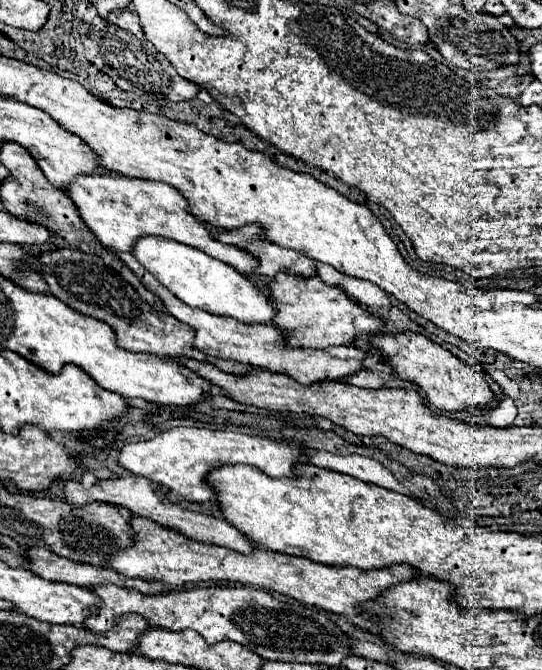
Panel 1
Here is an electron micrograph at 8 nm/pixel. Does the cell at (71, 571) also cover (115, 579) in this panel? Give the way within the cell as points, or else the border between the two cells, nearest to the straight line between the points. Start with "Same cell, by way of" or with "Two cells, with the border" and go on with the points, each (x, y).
Same cell, by way of (93, 579)

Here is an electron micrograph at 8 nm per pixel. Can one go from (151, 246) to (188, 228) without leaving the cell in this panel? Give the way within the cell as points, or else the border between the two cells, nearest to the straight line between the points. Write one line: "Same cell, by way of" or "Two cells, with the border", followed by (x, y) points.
Two cells, with the border (132, 252), (137, 242), (143, 238), (161, 237), (171, 239), (172, 241), (199, 249), (214, 259), (224, 261), (224, 263), (231, 265), (244, 275)

